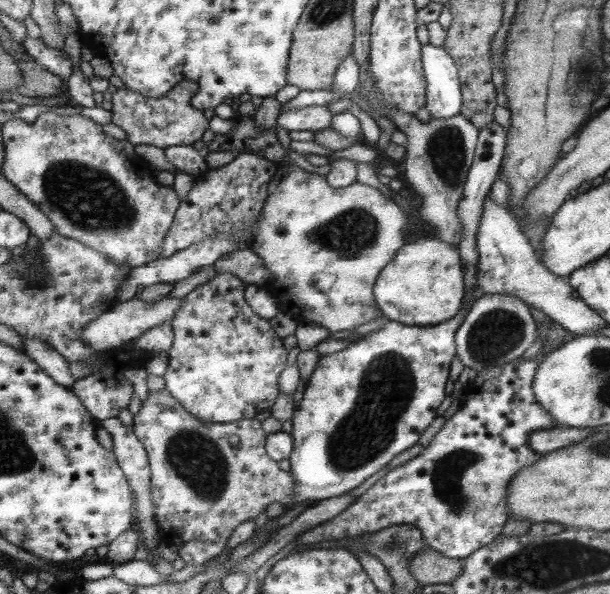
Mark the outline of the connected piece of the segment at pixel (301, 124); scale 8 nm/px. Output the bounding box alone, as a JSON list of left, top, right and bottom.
[275,106,332,132]

